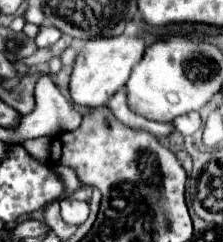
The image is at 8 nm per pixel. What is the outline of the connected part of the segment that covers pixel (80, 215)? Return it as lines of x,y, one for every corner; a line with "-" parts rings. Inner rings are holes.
62,198
60,214
62,214
62,220
66,220
66,224
80,226
88,218
88,204
80,202
80,200
72,200
72,198

